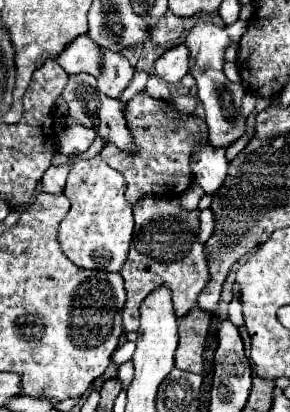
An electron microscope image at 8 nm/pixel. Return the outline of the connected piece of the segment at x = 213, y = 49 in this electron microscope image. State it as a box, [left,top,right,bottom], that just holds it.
[184,16,248,146]

